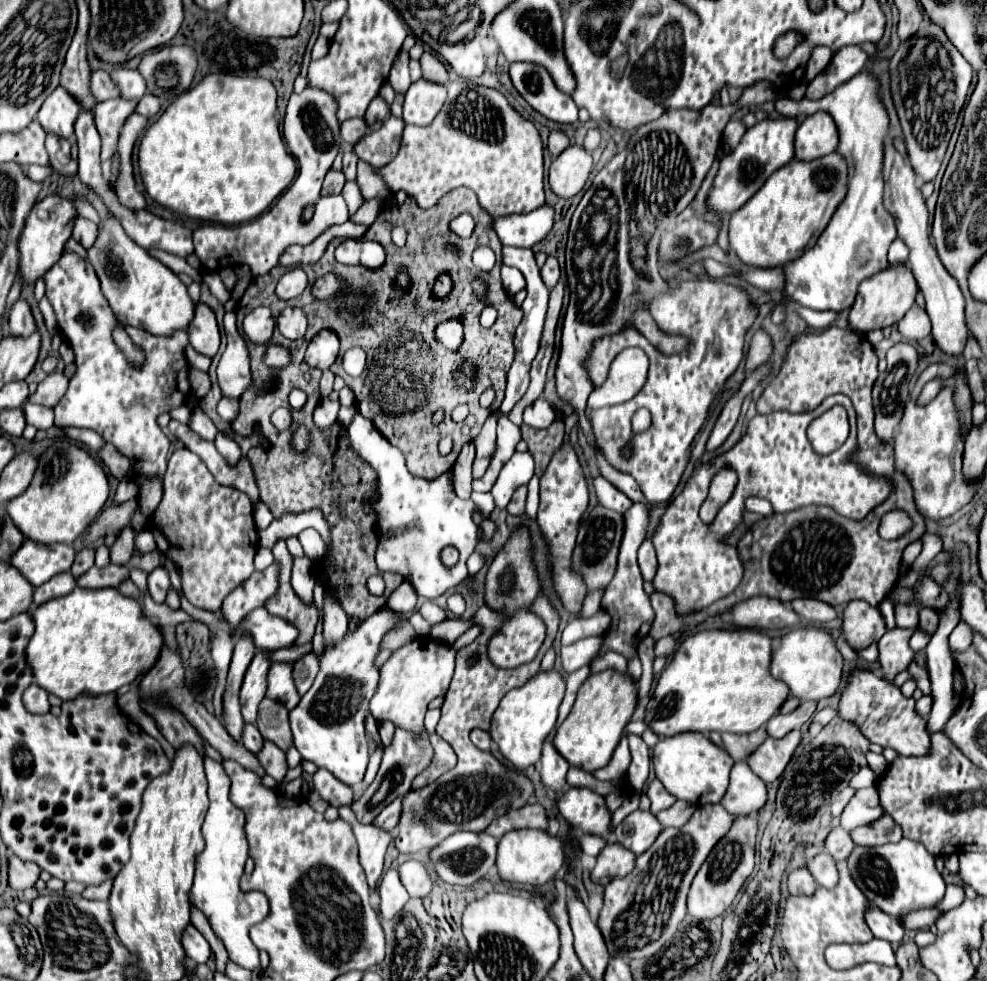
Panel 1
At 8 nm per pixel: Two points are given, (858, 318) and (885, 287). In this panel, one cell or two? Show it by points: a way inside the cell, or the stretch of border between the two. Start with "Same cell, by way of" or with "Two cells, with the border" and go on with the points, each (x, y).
Same cell, by way of (871, 303)

